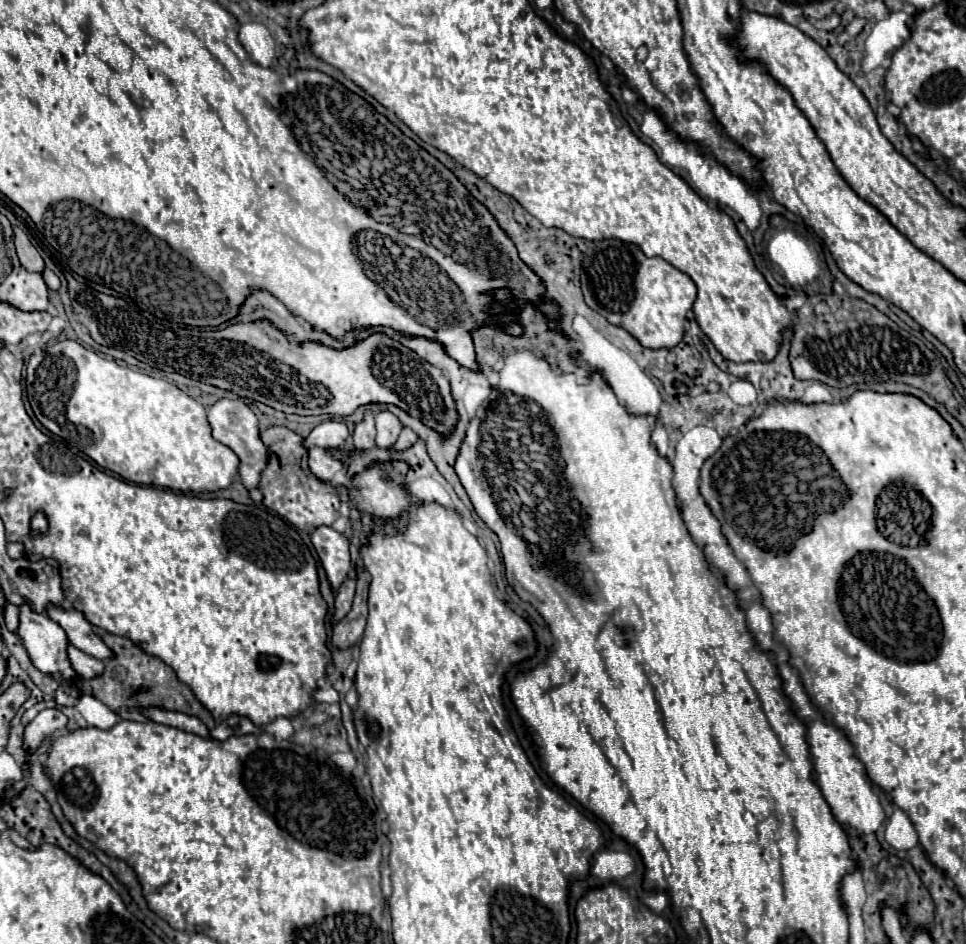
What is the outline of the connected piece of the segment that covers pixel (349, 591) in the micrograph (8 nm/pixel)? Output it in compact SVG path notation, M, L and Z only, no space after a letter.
M345 579L345 583L341 585L341 589L335 595L335 613L331 617L333 623L337 623L351 611L351 603L355 597L355 579Z

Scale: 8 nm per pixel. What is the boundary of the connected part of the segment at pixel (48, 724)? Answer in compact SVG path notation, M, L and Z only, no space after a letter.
M43 709L25 729L25 747L35 751L47 735L53 735L57 729L65 729L67 717L59 709Z

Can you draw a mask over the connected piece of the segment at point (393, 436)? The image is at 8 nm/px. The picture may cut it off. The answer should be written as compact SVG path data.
M385 409L385 411L377 413L375 423L377 423L377 445L379 447L391 447L403 429L401 421L391 411Z

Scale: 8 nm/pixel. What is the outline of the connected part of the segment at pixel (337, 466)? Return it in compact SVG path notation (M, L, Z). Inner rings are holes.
M313 447L309 449L309 469L317 479L331 481L331 477L343 469L343 463L337 457L329 455L325 449Z

